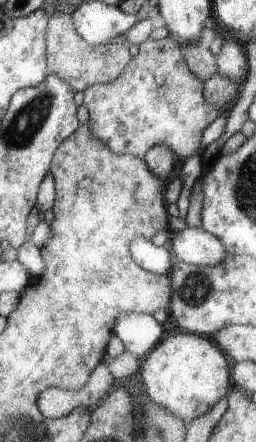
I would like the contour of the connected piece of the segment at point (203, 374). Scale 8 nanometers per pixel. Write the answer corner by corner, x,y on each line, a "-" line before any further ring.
175,333
159,341
139,367
139,383
147,397
183,423
205,415
229,389
229,365
219,347
193,333

